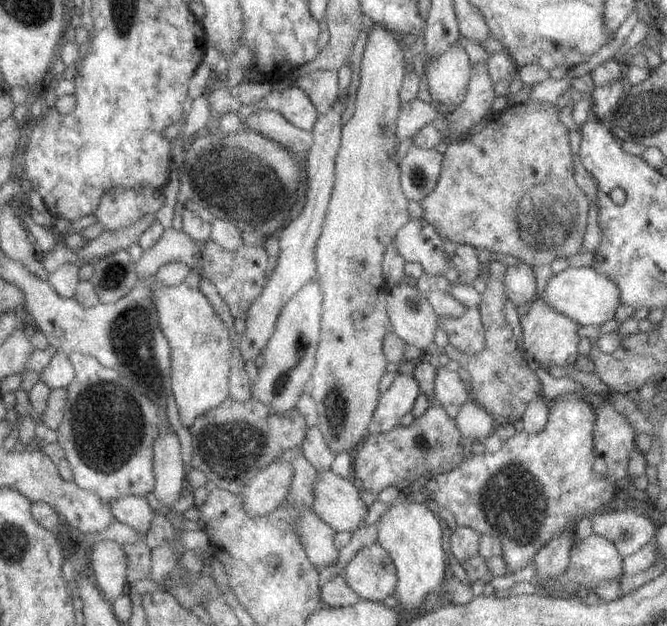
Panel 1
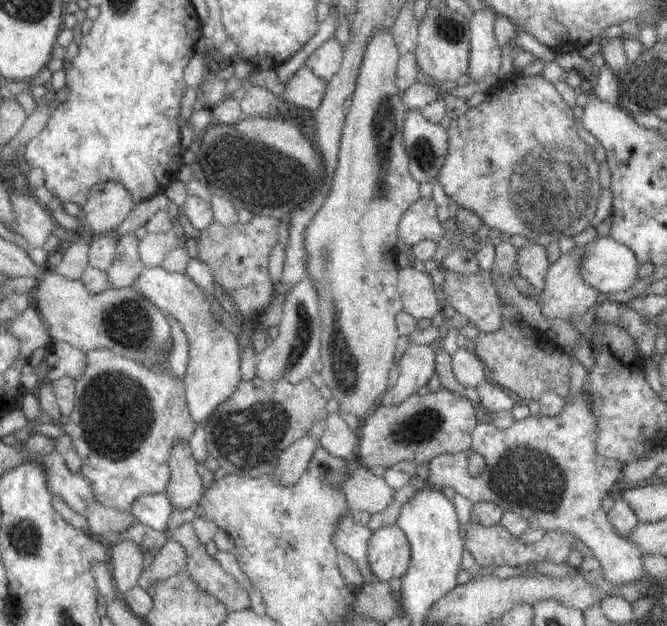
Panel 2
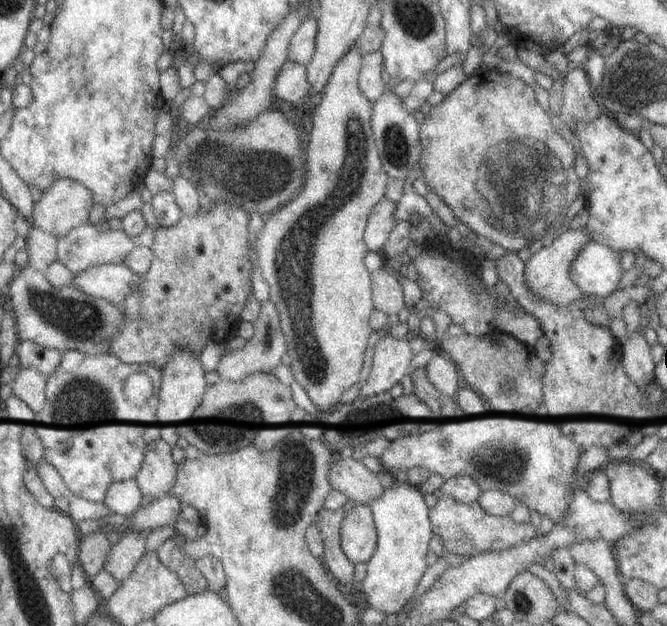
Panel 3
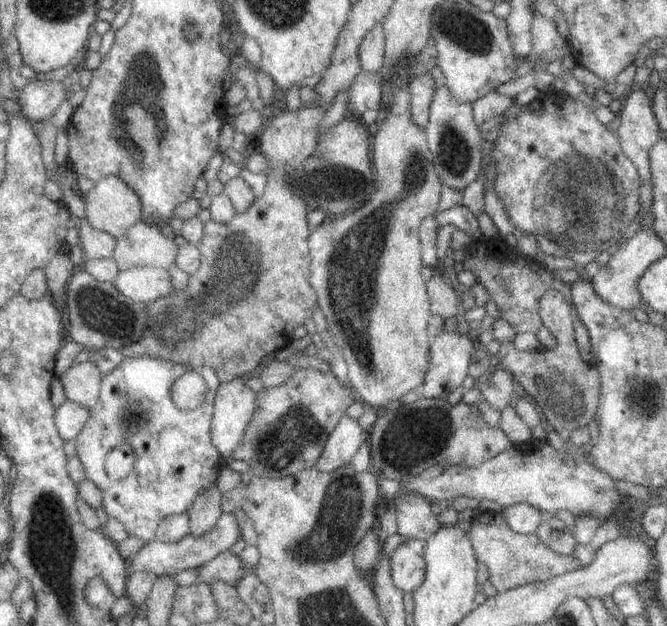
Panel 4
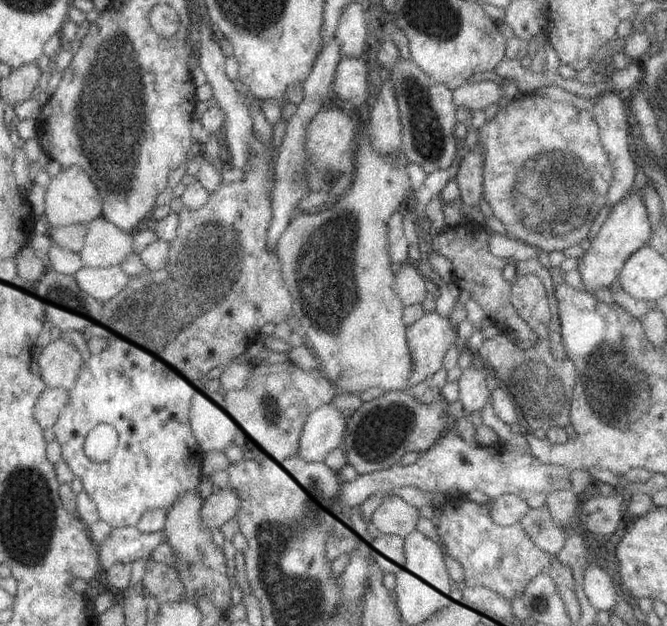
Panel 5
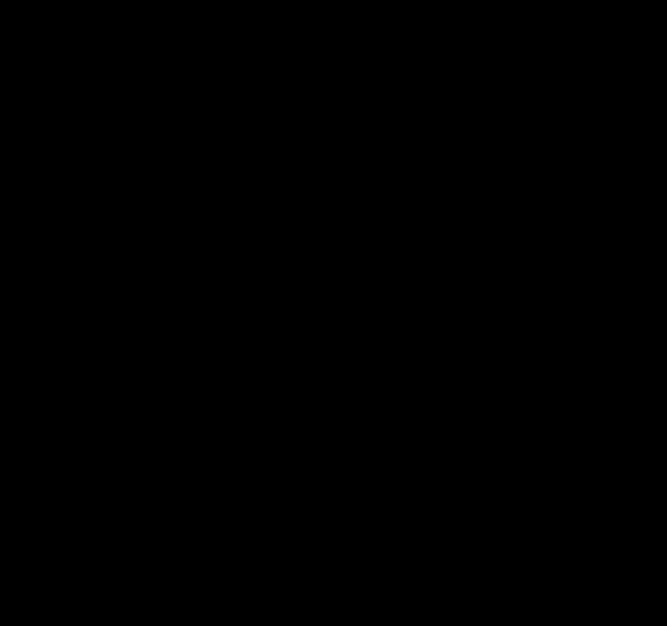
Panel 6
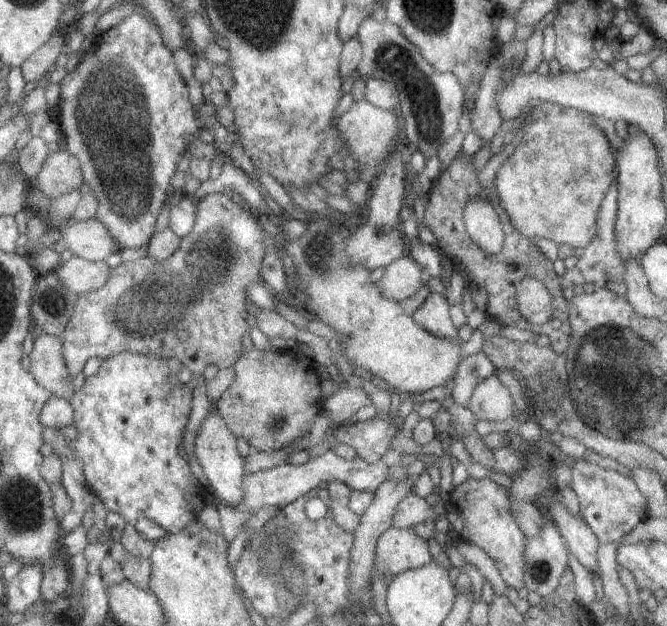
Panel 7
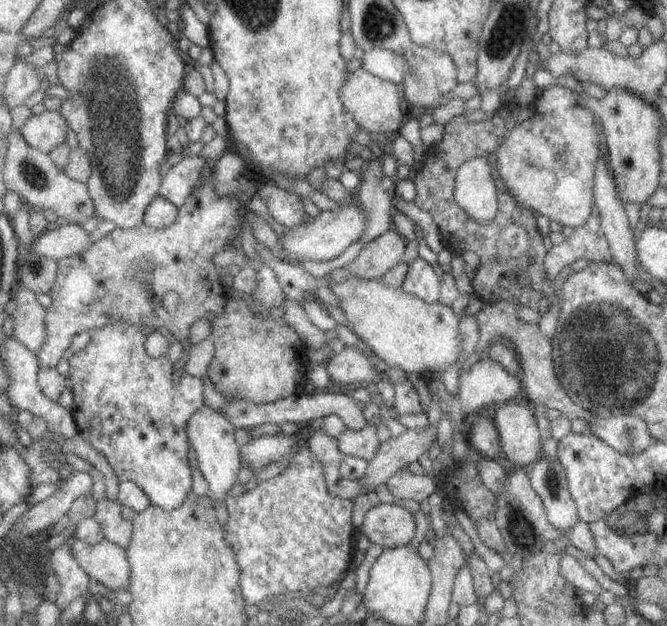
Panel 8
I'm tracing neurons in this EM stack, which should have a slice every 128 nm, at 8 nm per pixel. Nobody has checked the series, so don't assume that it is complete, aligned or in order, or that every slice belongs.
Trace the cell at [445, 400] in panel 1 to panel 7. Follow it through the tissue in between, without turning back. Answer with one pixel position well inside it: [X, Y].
[489, 401]

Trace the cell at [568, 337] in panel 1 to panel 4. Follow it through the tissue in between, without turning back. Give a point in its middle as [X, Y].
[616, 283]

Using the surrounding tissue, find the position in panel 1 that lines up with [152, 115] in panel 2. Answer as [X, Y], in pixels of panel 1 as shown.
[150, 127]

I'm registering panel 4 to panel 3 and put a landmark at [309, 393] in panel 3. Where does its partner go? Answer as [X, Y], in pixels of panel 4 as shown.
[362, 399]

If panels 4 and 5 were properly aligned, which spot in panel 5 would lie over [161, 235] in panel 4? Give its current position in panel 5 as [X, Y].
[132, 232]

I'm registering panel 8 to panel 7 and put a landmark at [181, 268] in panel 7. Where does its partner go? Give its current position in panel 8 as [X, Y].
[170, 236]

